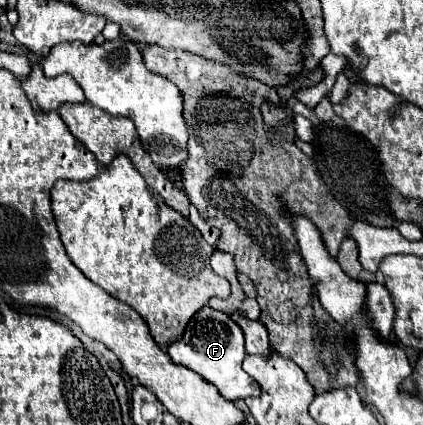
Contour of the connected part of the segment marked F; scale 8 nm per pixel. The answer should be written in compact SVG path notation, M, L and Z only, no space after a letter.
M204 306L196 312L196 316L188 322L184 336L168 346L168 356L172 362L182 364L186 368L192 368L196 374L200 374L204 380L214 384L218 392L226 400L238 400L248 396L260 396L260 386L256 380L252 380L242 370L242 360L246 358L244 350L244 336L238 324L224 312L212 310L210 306Z

